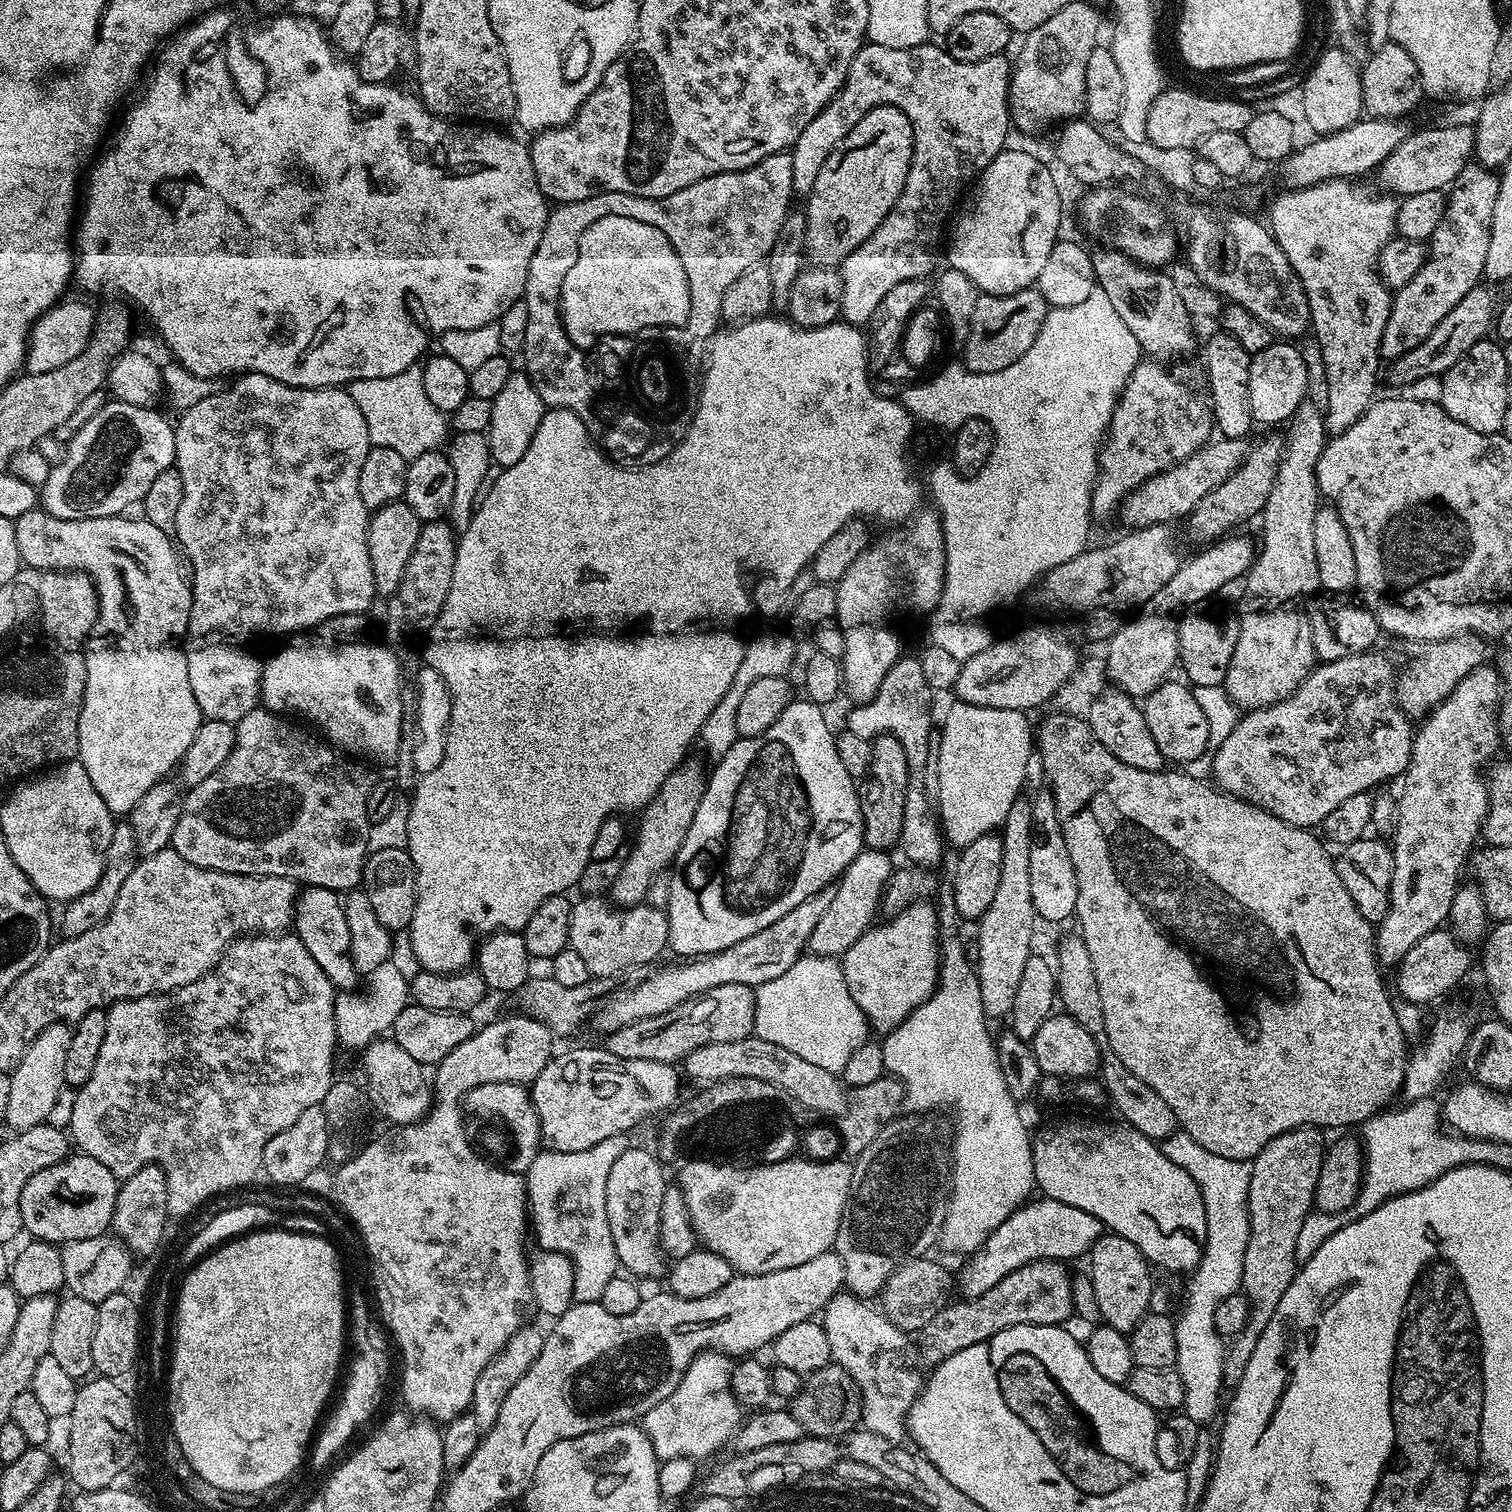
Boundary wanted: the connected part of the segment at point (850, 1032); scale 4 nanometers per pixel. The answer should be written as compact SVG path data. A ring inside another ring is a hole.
M801 955L789 971L755 989L753 1004L756 1036L837 1074L870 1034L866 1016L846 986L841 961L833 956Z

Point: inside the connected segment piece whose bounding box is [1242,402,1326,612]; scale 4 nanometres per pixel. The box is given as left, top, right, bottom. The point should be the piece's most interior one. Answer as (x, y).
(1285, 568)

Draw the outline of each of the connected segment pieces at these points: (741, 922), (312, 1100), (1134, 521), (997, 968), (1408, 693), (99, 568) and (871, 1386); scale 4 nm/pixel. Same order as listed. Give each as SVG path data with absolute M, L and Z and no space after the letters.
M807 698L793 699L792 703L786 706L786 710L782 710L780 717L766 730L762 730L762 734L738 739L727 753L715 761L716 769L713 772L711 769L707 777L702 802L698 802L698 810L694 814L694 822L690 822L690 830L686 830L686 838L670 868L672 881L666 909L668 948L680 955L677 957L709 956L718 950L726 950L726 946L734 946L734 942L742 942L742 938L750 938L750 934L758 934L758 930L766 930L770 922L778 922L778 918L782 918L782 914L788 913L789 910L794 910L798 902L806 902L806 898L810 898L818 890L829 887L865 847L862 796L858 791L857 781L850 774L846 774L846 766L842 766L842 758L838 758L836 736L828 725L824 712L825 709L821 705L814 704Z
M262 939L255 943L255 949L245 952L236 948L230 960L221 959L201 980L190 982L173 992L158 992L155 996L143 996L133 1000L120 1000L107 1009L106 1038L102 1038L102 1050L98 1050L98 1062L94 1062L94 1074L86 1078L81 1088L75 1089L74 1112L70 1117L68 1128L70 1140L76 1144L83 1155L94 1158L115 1174L117 1181L130 1178L130 1174L138 1174L148 1164L156 1164L166 1174L168 1187L168 1210L173 1217L188 1216L199 1204L211 1201L213 1198L231 1193L231 1188L240 1188L255 1178L256 1172L262 1168L262 1154L266 1150L266 1142L274 1138L274 1134L286 1130L298 1117L310 1110L310 1106L323 1104L327 1091L334 1081L332 1063L336 1060L338 1041L336 1032L324 1032L324 1024L305 1028L300 1021L294 1020L288 1014L276 1014L276 1004L268 1000L264 988L262 973L254 967L254 962L267 965L270 960L270 946Z
M1244 438L1240 440L1213 439L1190 458L1152 476L1145 484L1140 484L1133 492L1128 493L1122 505L1125 522L1133 529L1138 529L1155 524L1171 525L1172 520L1178 519L1179 516L1180 519L1187 518L1196 509L1198 502L1202 502L1206 494L1210 494L1210 490L1222 486L1222 482L1226 482L1226 478L1230 478L1234 470L1238 470L1238 466L1248 454L1249 447L1249 441Z
M1017 798L1014 806L1010 806L1010 814L1006 814L1004 827L998 832L1002 838L1002 874L998 877L998 891L994 893L994 902L990 902L986 914L980 917L980 929L974 939L977 948L974 967L980 979L984 1015L989 1018L1007 1017L1011 1013L1022 969L1034 954L1032 931L1038 925L1038 917L1030 898L1030 846L1033 831L1032 801Z
M1464 632L1460 636L1451 636L1445 640L1429 640L1424 648L1405 668L1399 669L1396 677L1396 702L1409 718L1423 718L1432 709L1437 708L1447 698L1454 686L1470 674L1470 670L1479 668L1489 659L1485 637L1475 632Z
M37 506L15 520L18 554L27 567L50 568L55 572L84 572L96 584L100 615L82 645L86 686L78 718L78 759L86 774L90 774L94 790L102 794L102 802L106 802L113 814L131 813L138 798L142 798L150 786L165 779L171 768L173 771L179 765L186 750L190 750L190 742L194 742L194 734L198 734L202 721L196 695L194 690L190 690L188 653L180 641L188 635L192 609L189 577L185 569L184 572L180 569L181 557L169 533L149 520L131 520L130 517L121 514L98 518L54 518L54 514Z
M841 1290L834 1294L824 1306L822 1323L826 1342L830 1342L830 1354L835 1367L844 1371L849 1381L856 1383L858 1399L860 1402L860 1420L863 1427L869 1428L874 1434L880 1434L882 1438L893 1442L900 1442L906 1436L906 1421L908 1412L912 1409L912 1403L920 1397L922 1376L908 1365L909 1337L898 1326L885 1319L883 1311L871 1308L867 1299L854 1296L847 1290Z

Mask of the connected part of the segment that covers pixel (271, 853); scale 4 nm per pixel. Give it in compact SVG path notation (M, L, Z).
M254 706L244 713L234 725L236 741L226 762L206 782L187 789L170 847L188 862L210 870L243 876L277 876L295 880L300 886L322 886L341 894L359 889L369 853L366 802L374 775L360 765L363 763L359 759L349 758L319 735L311 736L306 729L284 719L288 718L263 706Z

